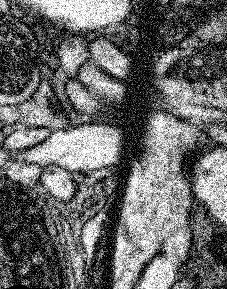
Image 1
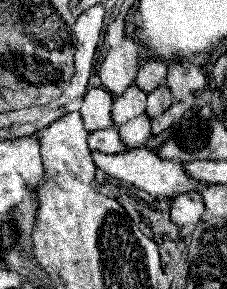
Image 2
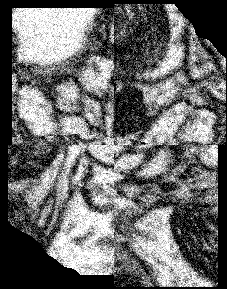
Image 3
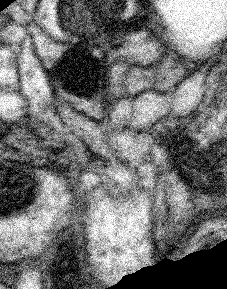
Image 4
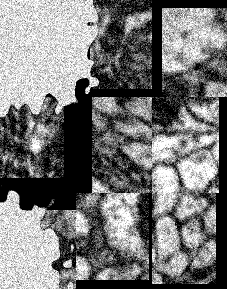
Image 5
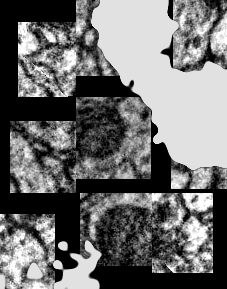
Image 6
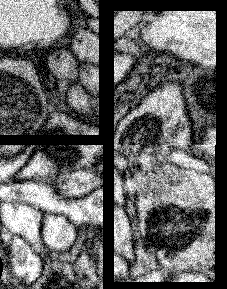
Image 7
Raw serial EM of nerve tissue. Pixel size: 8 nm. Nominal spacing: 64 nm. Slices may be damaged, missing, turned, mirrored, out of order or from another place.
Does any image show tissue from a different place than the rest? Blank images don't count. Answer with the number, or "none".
6

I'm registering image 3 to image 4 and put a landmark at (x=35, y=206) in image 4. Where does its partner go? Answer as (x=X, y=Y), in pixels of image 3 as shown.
(x=175, y=247)

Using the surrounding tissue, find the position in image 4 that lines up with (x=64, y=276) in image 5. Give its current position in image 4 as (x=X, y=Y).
(x=158, y=156)

